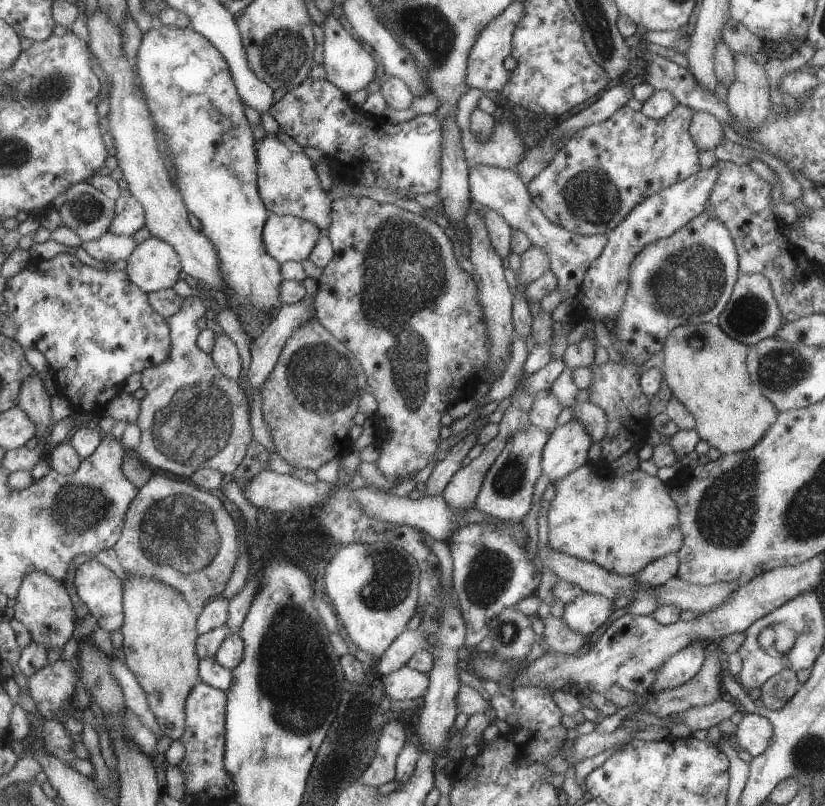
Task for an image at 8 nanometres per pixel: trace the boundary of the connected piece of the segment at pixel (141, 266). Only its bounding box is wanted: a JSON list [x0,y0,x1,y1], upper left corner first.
[125,237,182,294]

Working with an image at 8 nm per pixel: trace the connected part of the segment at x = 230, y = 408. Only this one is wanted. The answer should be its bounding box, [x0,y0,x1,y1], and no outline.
[134,297,253,478]

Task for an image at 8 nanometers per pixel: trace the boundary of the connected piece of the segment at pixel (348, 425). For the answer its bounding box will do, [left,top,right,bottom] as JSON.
[260,315,367,471]

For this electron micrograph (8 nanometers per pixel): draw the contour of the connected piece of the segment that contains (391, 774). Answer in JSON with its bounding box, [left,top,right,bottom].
[362,720,406,789]

